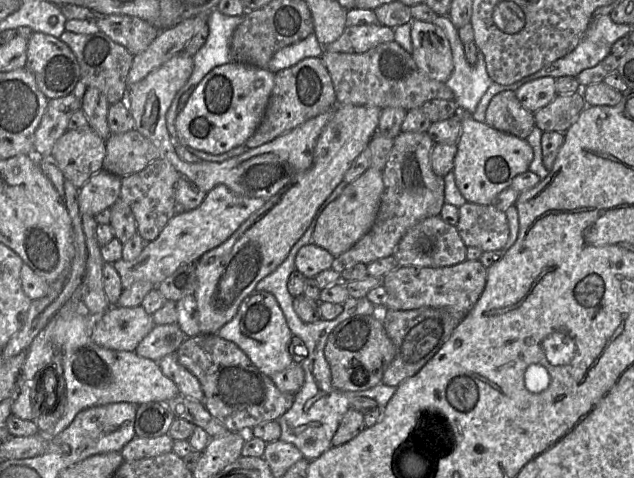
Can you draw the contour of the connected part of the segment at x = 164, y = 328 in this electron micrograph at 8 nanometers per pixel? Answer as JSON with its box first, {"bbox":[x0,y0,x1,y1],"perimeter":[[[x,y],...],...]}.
{"bbox":[135,324,187,362],"perimeter":[[[175,324],[156,325],[139,343],[135,353],[155,362],[164,356],[176,353],[187,335]]]}

